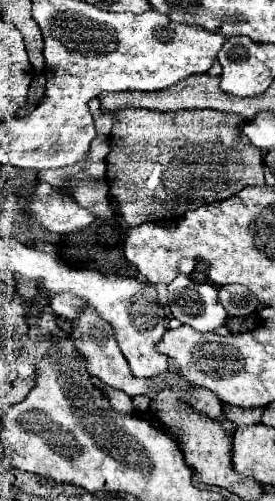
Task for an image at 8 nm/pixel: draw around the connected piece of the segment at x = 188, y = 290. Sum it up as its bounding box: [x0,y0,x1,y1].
[169,274,227,332]

